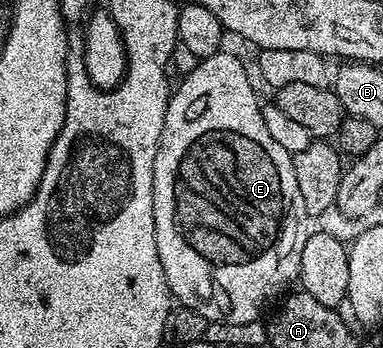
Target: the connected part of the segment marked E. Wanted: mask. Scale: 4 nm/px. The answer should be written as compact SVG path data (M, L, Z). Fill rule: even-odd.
M222 50L213 56L198 59L197 64L185 76L181 85L172 89L169 105L165 111L165 125L161 141L155 154L153 167L153 213L155 214L155 242L159 250L159 262L163 266L165 281L169 284L169 291L177 296L184 307L203 314L203 318L210 322L223 324L238 324L258 319L261 311L272 305L286 291L289 283L298 279L303 258L303 246L307 246L307 238L311 231L310 217L305 214L303 194L299 194L299 182L295 178L293 157L283 146L275 143L267 130L262 101L257 101L257 92L249 81L249 72L245 64L237 56L232 56L228 50Z

